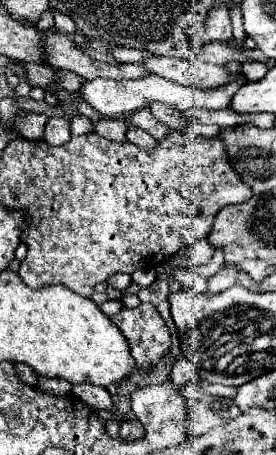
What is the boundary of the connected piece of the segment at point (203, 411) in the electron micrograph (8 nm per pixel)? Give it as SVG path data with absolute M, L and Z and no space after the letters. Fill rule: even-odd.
M187 385L183 389L183 397L187 401L187 435L189 437L199 437L217 425L233 421L239 415L239 409L231 399L225 399L225 403L217 407L217 403L213 403L207 395L203 395L201 389L195 385Z

